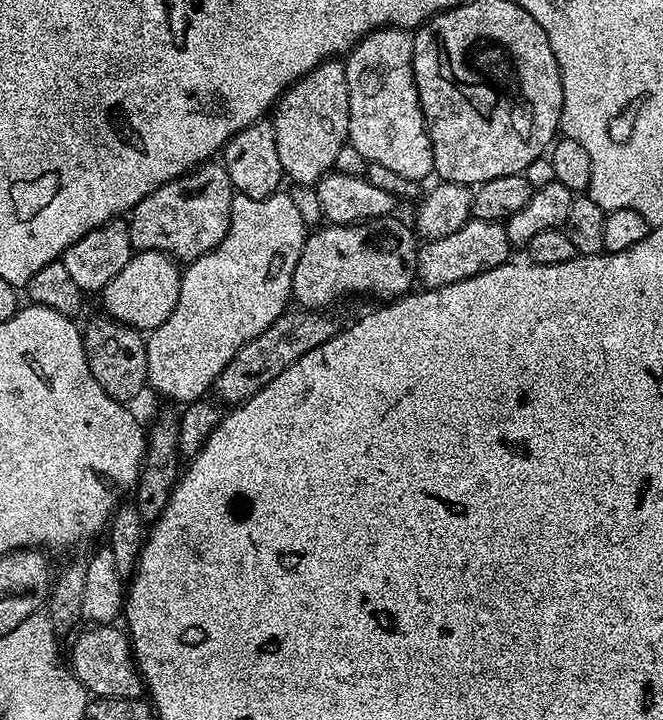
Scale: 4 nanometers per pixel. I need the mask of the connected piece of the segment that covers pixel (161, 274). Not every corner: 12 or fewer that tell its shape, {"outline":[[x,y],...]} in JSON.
{"outline":[[136,252],[103,311],[147,334],[178,306],[181,265]]}

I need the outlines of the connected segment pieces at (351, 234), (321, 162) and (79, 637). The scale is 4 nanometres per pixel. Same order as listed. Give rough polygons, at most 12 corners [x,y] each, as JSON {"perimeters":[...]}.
{"perimeters":[[[395,215],[304,237],[291,299],[324,310],[413,291],[418,236]],[[344,64],[288,85],[270,119],[293,184],[315,186],[348,143]],[[127,631],[71,637],[70,671],[93,697],[145,695]]]}

